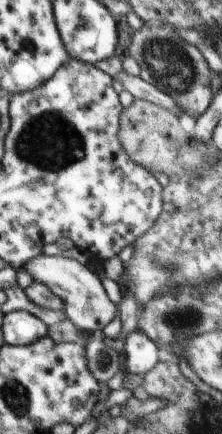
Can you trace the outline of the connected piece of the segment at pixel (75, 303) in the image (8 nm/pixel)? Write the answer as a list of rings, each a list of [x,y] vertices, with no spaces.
[[[41,253],[30,260],[23,268],[34,281],[44,284],[63,302],[62,311],[78,329],[86,332],[102,331],[105,326],[119,316],[118,305],[108,298],[100,278],[84,264],[62,254],[46,256]]]

